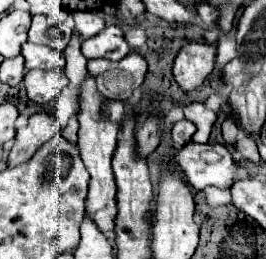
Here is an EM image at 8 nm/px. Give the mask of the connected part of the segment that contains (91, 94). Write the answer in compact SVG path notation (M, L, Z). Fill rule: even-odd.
M89 75L79 89L79 111L77 111L79 143L77 143L77 147L79 147L81 159L83 159L89 175L91 175L89 195L87 195L87 213L103 233L109 233L115 227L115 215L117 215L115 177L113 177L113 169L111 169L111 157L113 157L113 151L115 151L115 145L117 145L119 125L111 119L103 119L101 109L103 109L103 97L95 89L95 79Z

